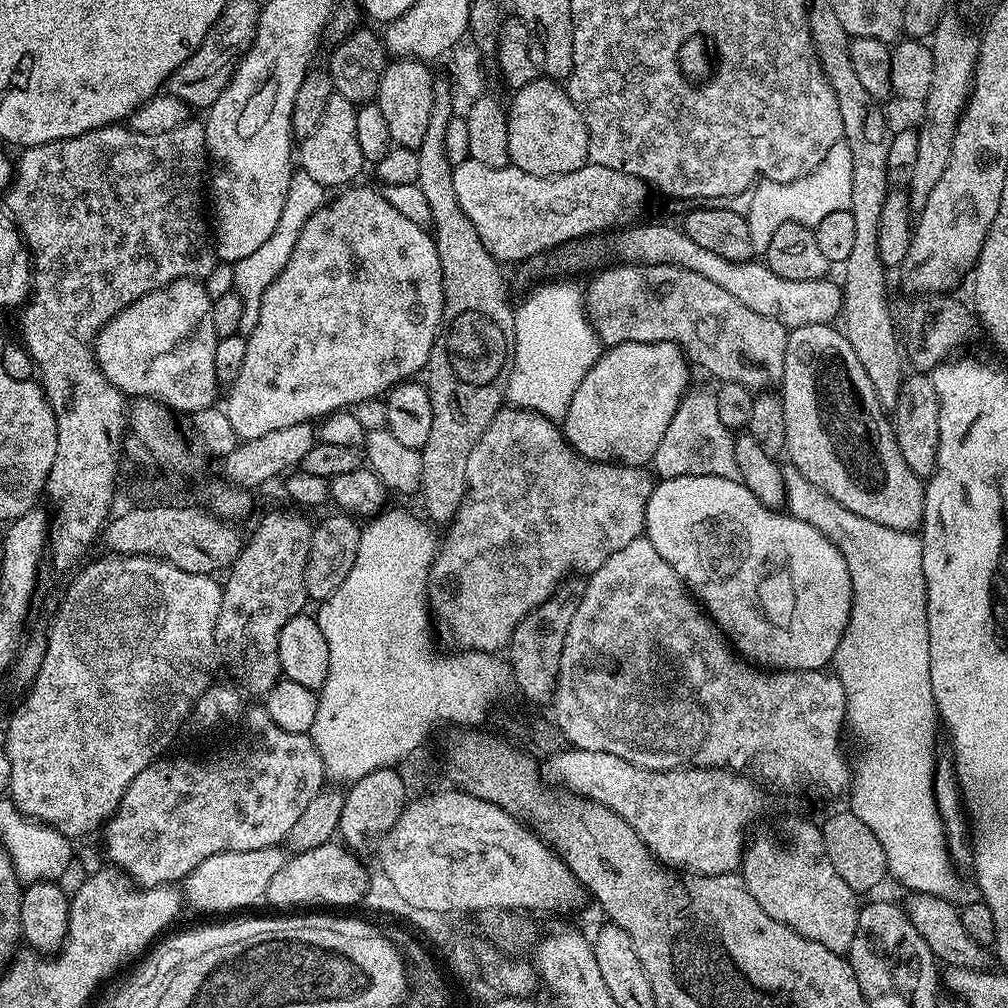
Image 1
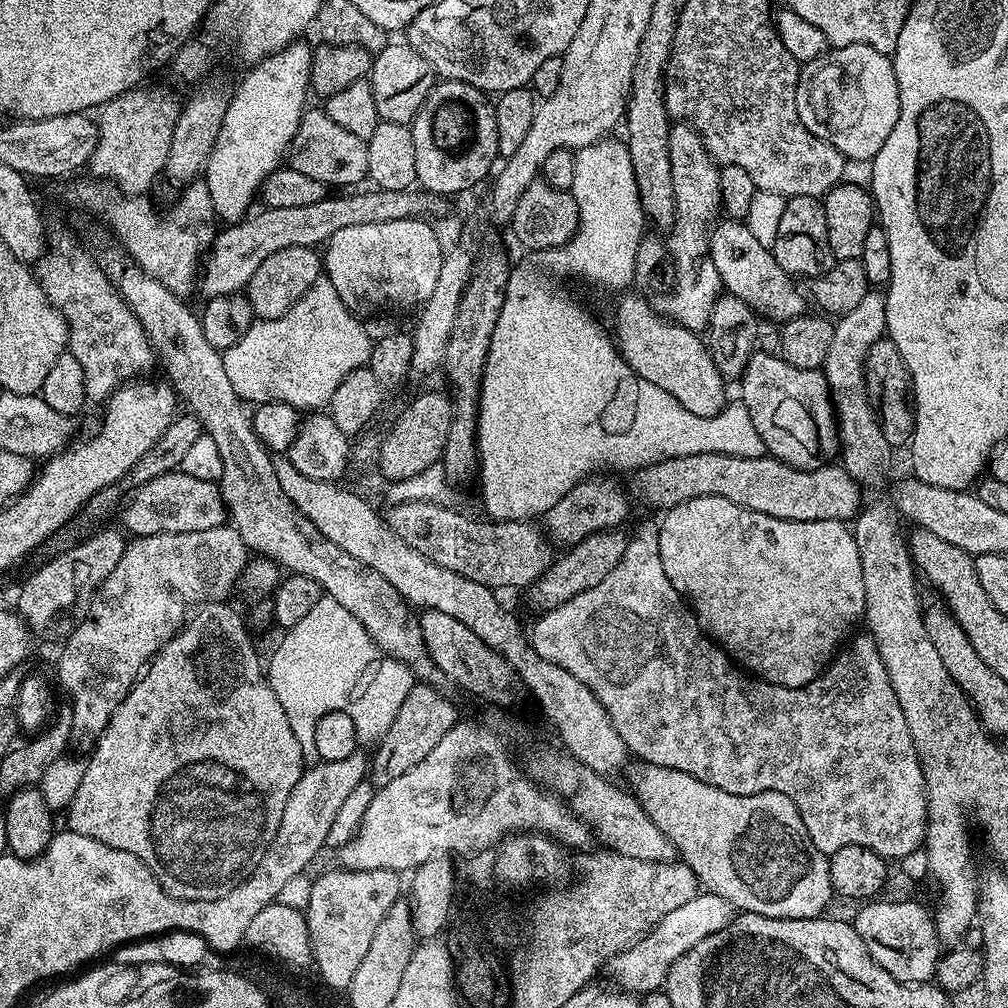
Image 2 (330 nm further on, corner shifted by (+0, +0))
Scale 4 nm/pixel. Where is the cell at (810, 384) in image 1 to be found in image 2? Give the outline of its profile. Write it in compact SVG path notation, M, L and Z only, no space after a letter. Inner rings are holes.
M757 350L752 353L738 387L741 394L739 397L749 410L754 427L765 443L767 455L776 457L791 468L802 470L828 466L837 459L840 450L840 434L836 427L836 409L832 407L831 388L821 369L790 366L775 353Z

